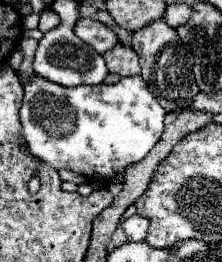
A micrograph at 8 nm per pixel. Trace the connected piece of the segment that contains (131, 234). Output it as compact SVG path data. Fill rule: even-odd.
M134 214L122 222L122 228L124 228L130 242L142 242L146 238L148 226L150 226L150 220L146 216L140 216L140 214Z

